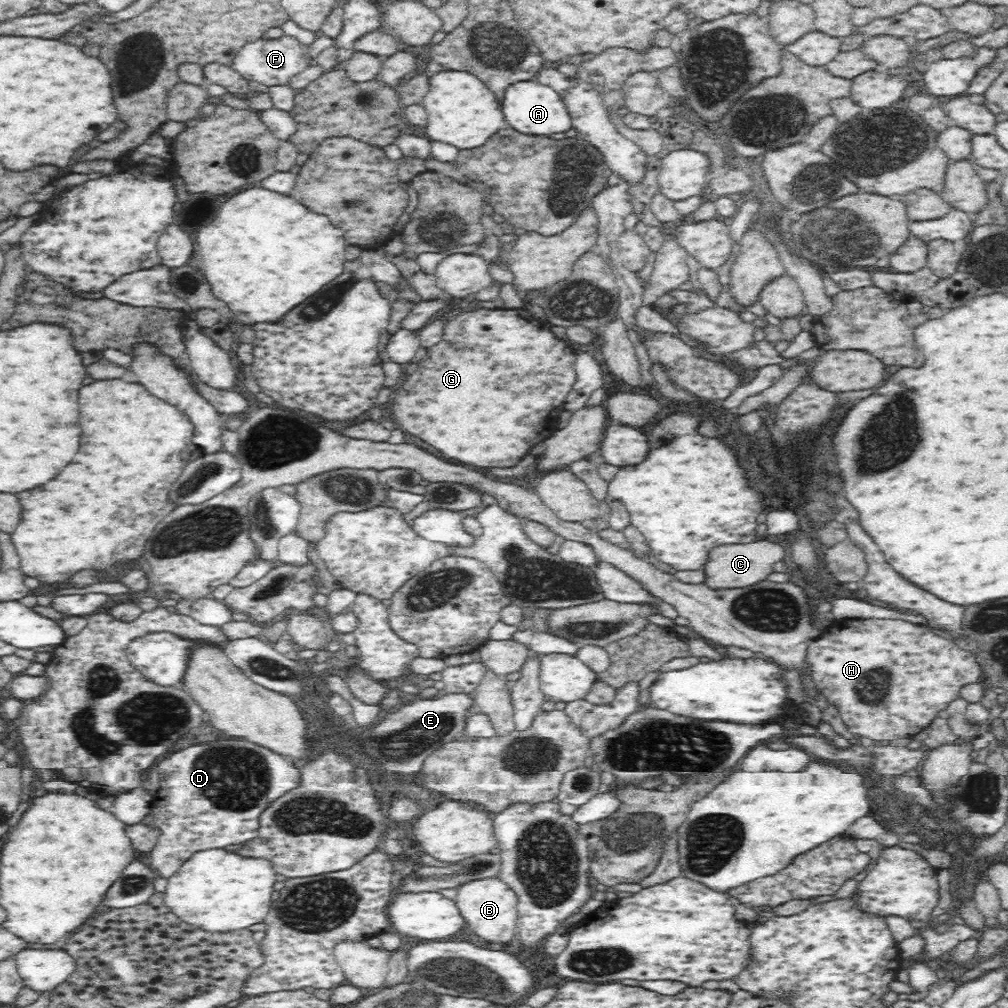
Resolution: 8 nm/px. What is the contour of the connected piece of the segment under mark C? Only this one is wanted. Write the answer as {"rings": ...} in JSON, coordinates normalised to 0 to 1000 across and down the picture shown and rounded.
{"rings":[[[754,534],[750,538],[741,540],[718,540],[705,546],[700,562],[697,566],[700,568],[700,579],[704,583],[736,583],[760,575],[764,569],[764,558],[776,556],[778,541],[774,534]]]}

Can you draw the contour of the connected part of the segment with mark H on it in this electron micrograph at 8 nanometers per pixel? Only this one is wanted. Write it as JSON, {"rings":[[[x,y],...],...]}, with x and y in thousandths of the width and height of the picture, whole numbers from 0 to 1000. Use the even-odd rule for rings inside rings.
{"rings":[[[828,615],[824,618],[825,621],[821,621],[819,629],[815,633],[812,633],[810,637],[806,637],[801,643],[800,656],[805,663],[805,670],[811,684],[816,688],[821,696],[827,698],[832,707],[836,717],[840,720],[841,724],[847,729],[853,730],[855,733],[862,734],[864,736],[881,736],[883,734],[889,734],[890,732],[904,731],[911,728],[924,717],[924,715],[930,711],[930,707],[933,704],[937,704],[938,700],[940,700],[946,692],[952,691],[952,685],[960,679],[968,678],[972,673],[974,667],[972,660],[966,653],[966,650],[959,644],[953,644],[948,641],[948,638],[940,635],[937,631],[937,627],[925,627],[927,625],[921,619],[907,619],[904,617],[897,617],[897,615],[835,615],[831,617]]]}

